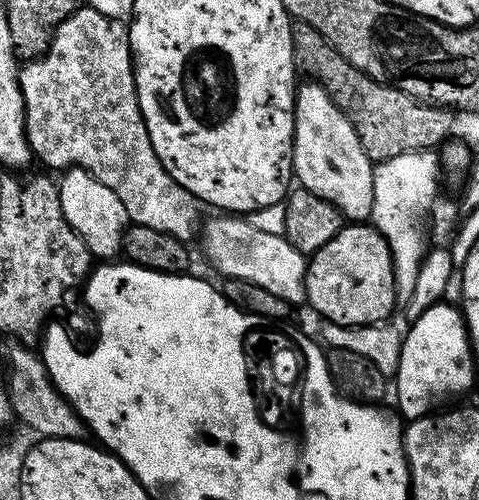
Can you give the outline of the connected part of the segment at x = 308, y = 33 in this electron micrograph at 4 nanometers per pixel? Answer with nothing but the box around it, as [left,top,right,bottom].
[291,21,455,164]

